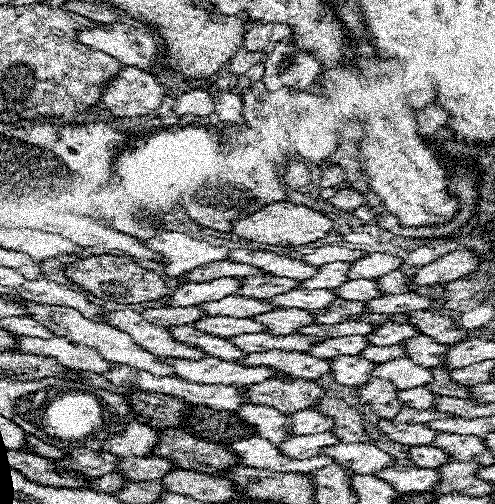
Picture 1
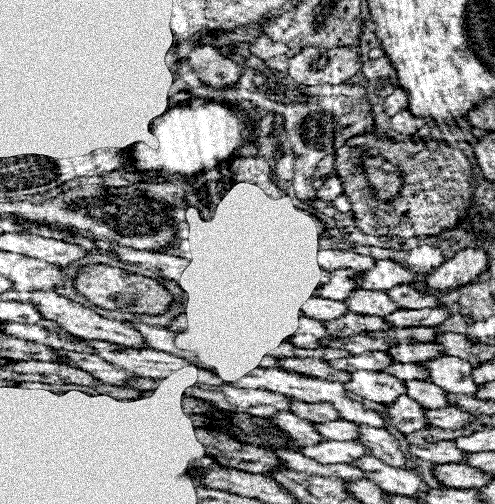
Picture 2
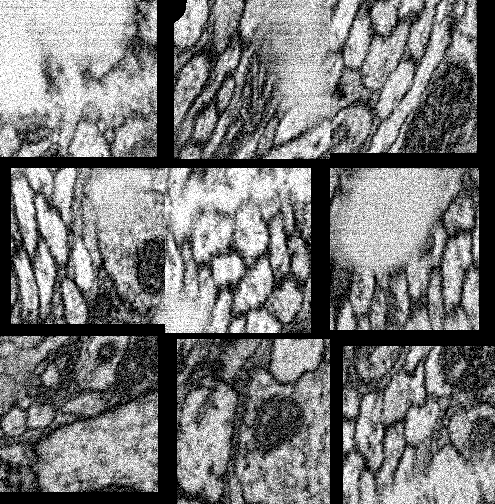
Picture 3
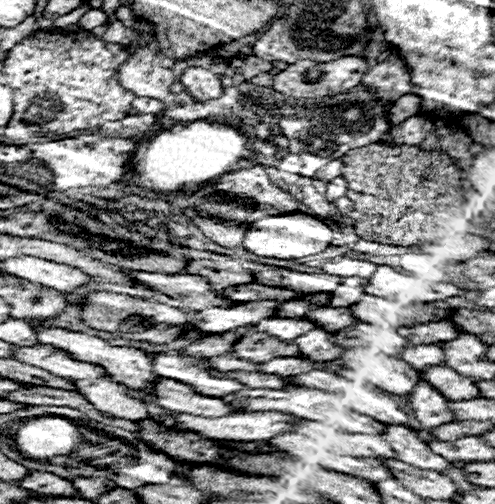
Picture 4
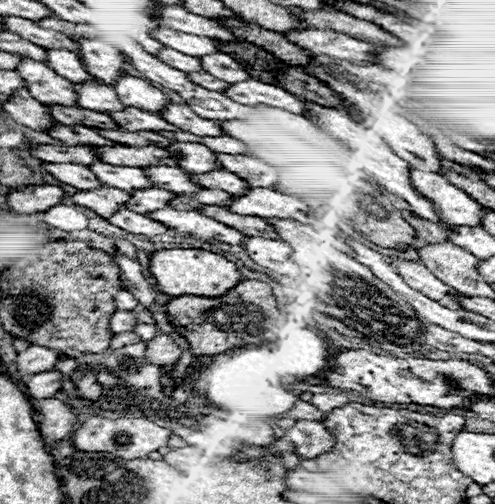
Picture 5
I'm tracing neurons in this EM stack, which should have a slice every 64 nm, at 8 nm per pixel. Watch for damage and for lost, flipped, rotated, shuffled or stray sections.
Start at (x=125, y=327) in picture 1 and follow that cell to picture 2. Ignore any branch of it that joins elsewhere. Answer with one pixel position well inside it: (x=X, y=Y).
(x=162, y=340)

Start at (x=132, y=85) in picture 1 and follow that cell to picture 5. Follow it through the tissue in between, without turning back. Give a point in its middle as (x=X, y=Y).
(x=306, y=410)

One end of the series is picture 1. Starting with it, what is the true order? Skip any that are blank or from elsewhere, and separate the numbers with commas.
1, 2, 4, 5, 3

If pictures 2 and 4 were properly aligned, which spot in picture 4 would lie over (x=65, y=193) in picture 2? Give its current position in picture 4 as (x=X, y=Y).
(x=60, y=204)

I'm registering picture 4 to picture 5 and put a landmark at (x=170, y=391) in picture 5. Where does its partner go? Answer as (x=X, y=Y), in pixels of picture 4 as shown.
(x=276, y=128)

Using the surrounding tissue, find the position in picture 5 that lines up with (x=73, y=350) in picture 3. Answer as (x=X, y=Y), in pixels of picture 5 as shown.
(x=130, y=403)

